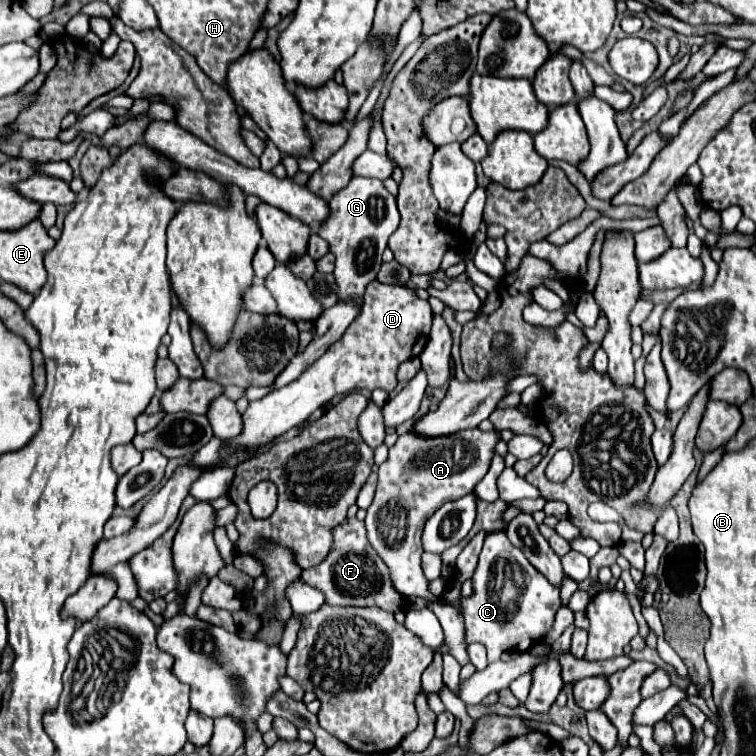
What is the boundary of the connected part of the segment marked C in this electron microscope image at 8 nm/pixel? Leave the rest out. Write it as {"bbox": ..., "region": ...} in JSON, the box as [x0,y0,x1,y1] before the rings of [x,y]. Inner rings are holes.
{"bbox":[461,530,561,662],"region":[[[503,530],[491,532],[485,536],[485,544],[479,554],[479,564],[477,564],[471,580],[473,580],[473,594],[461,598],[461,610],[465,616],[465,630],[467,630],[465,640],[481,642],[487,648],[489,662],[499,660],[499,656],[507,650],[525,652],[547,636],[547,632],[553,626],[555,612],[561,608],[561,590],[557,586],[553,586],[543,574],[539,574],[537,568],[531,568],[531,564],[527,564],[525,554],[509,542],[509,538]],[[505,586],[511,586],[509,594],[505,594]]]}

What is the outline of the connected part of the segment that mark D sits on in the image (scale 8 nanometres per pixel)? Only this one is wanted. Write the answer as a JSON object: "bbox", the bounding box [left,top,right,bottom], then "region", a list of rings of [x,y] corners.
{"bbox":[225,280,433,450],"region":[[[379,280],[369,282],[361,314],[351,322],[349,330],[345,330],[345,334],[289,386],[283,386],[281,390],[275,390],[265,398],[251,402],[249,408],[241,414],[241,434],[225,440],[225,446],[245,446],[251,450],[259,448],[303,422],[319,406],[331,402],[335,396],[353,392],[357,388],[381,388],[385,392],[391,392],[397,386],[395,372],[399,364],[403,360],[419,356],[425,348],[425,342],[429,340],[431,320],[433,312],[429,302],[417,298],[411,288],[399,284],[383,284]]]}

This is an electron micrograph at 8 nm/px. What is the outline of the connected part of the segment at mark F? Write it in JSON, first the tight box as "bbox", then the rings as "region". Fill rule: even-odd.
{"bbox":[303,518,405,614],"region":[[[347,518],[333,528],[333,546],[329,550],[329,556],[319,566],[303,570],[303,580],[323,592],[325,602],[331,606],[377,606],[393,614],[403,610],[405,606],[405,596],[395,590],[389,568],[367,540],[365,522],[357,518]]]}

